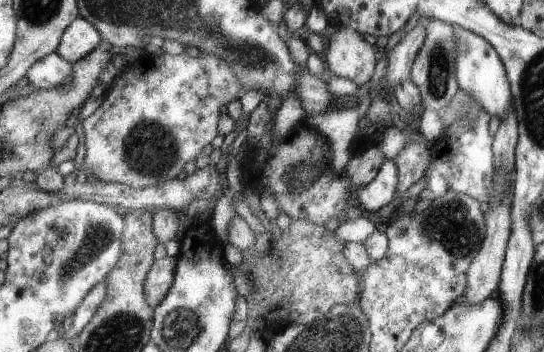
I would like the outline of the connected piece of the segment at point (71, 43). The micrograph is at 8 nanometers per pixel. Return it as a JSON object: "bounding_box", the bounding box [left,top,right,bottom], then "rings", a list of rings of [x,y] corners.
{"bounding_box":[56,16,101,64],"rings":[[[79,16],[64,32],[62,43],[56,48],[56,53],[75,64],[90,54],[94,48],[98,48],[101,42],[98,30],[88,20]]]}

